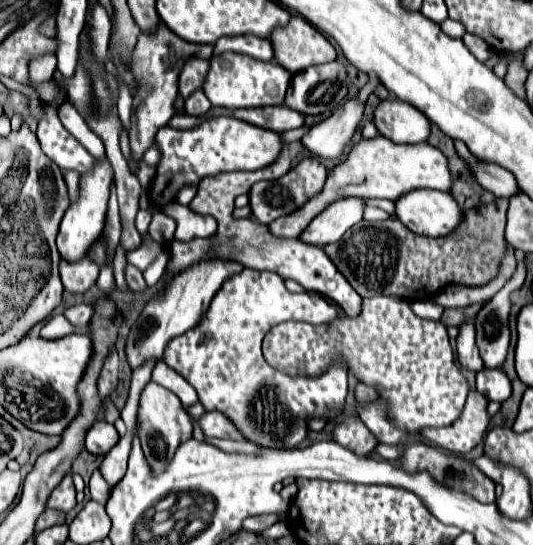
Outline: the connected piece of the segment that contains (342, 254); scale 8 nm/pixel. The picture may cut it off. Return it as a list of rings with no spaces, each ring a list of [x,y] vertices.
[[[495,199],[493,203],[487,203],[485,207],[463,211],[465,219],[461,221],[461,227],[453,231],[453,235],[447,235],[445,239],[431,239],[421,237],[409,231],[399,219],[385,219],[385,221],[361,221],[355,227],[351,227],[341,241],[323,247],[323,251],[329,255],[329,259],[337,265],[337,269],[345,275],[345,279],[355,287],[355,291],[361,297],[373,297],[373,295],[397,295],[407,301],[427,301],[441,287],[447,285],[483,285],[489,283],[497,275],[499,259],[505,253],[505,223],[507,223],[507,199]]]

